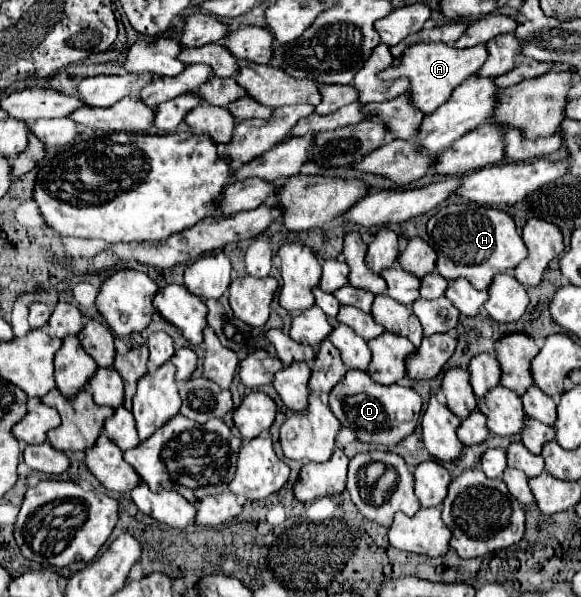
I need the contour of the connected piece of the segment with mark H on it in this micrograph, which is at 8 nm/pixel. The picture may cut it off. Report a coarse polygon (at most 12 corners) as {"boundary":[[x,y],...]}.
{"boundary":[[472,202],[428,220],[446,280],[488,290],[528,256],[506,212]]}

